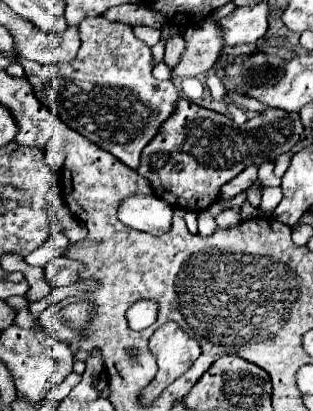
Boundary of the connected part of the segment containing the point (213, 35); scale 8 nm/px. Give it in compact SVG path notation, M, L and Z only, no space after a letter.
M205 19L201 25L189 27L183 35L187 41L183 61L171 71L171 77L195 77L205 73L215 63L219 49L223 47L223 31L225 29L213 19Z

